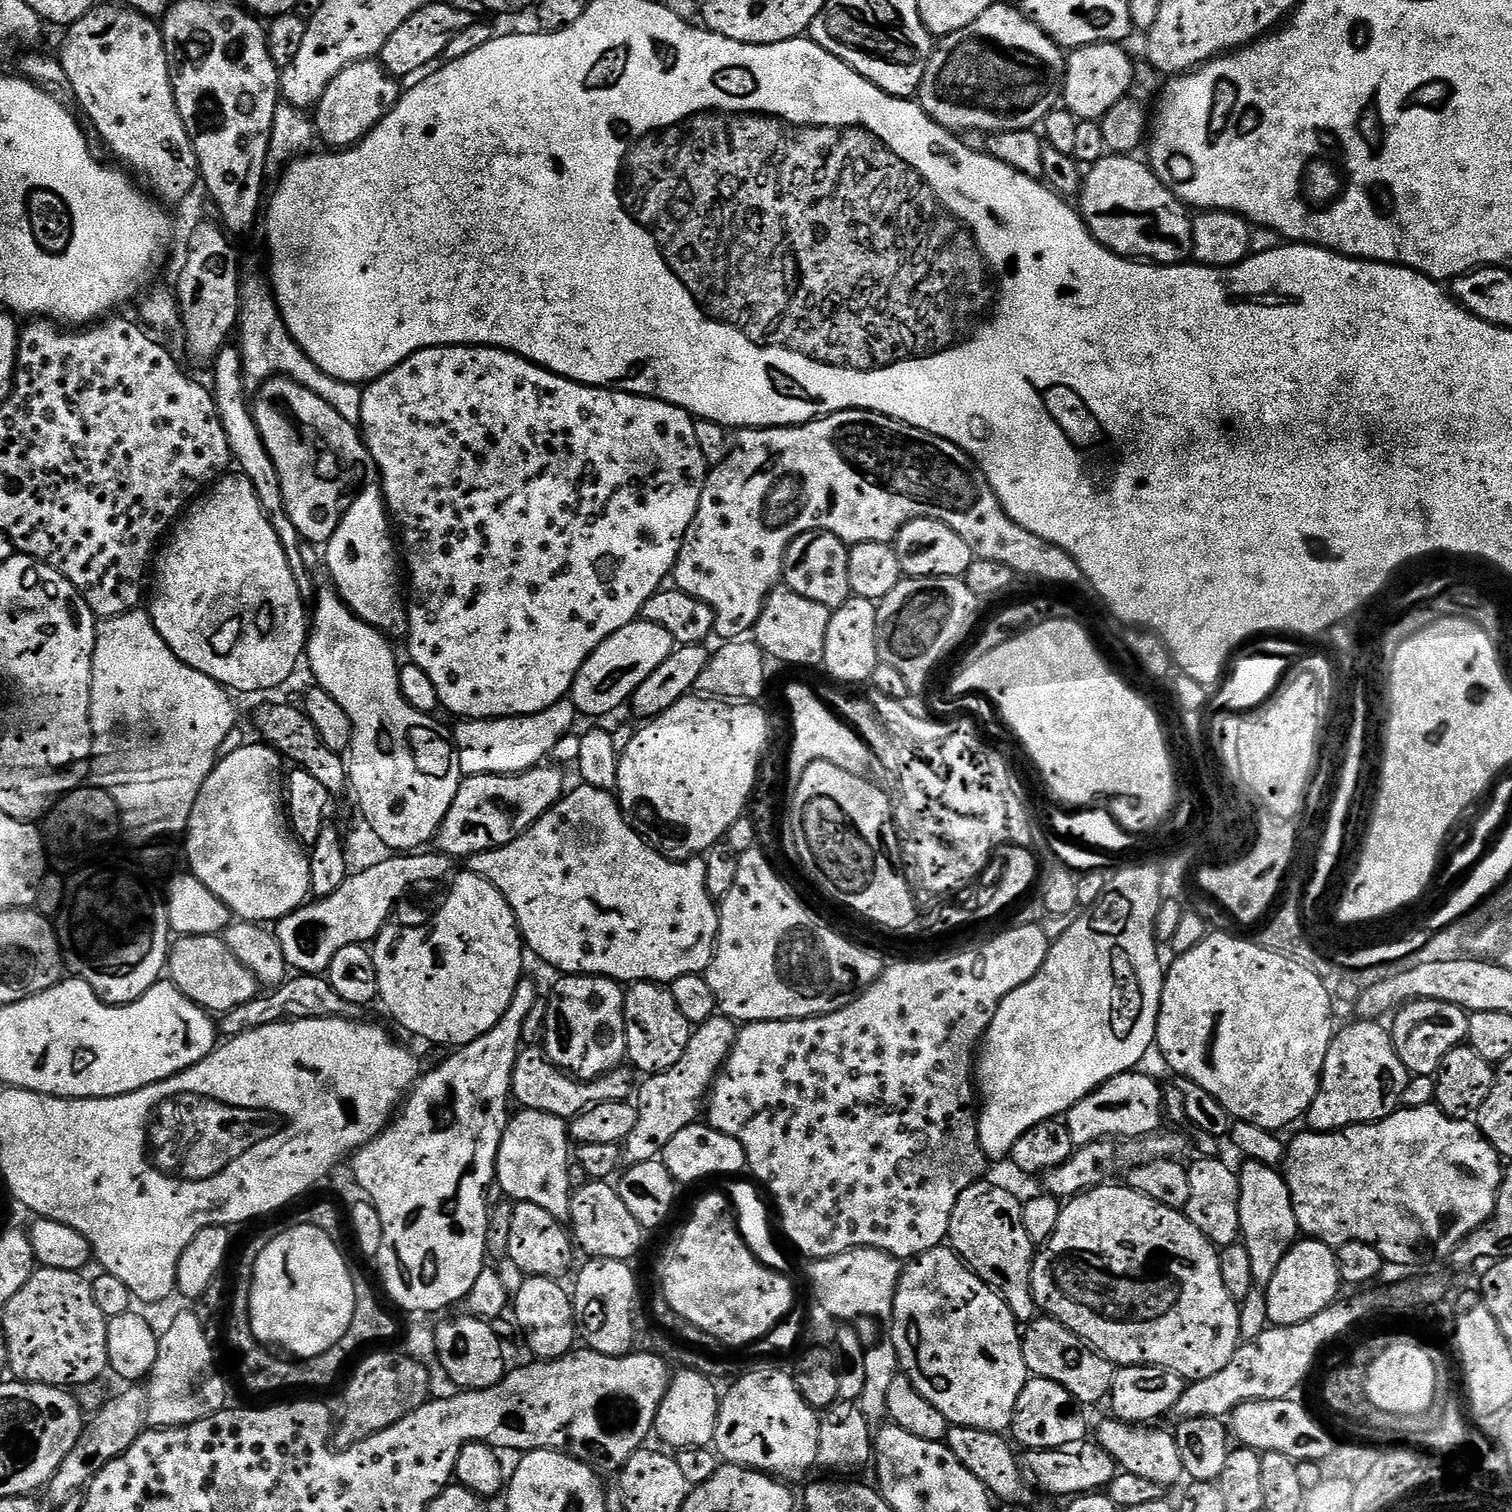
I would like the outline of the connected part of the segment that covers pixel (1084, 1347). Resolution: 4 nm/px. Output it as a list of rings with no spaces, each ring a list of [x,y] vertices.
[[[1041,1315],[1023,1329],[1022,1358],[1033,1377],[1041,1376],[1050,1382],[1058,1382],[1070,1393],[1077,1405],[1100,1404],[1109,1399],[1118,1368],[1100,1353],[1095,1352],[1078,1334],[1050,1316]]]

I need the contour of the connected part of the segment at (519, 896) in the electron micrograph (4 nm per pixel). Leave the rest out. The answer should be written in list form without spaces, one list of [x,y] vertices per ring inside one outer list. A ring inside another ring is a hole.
[[[581,783],[580,788],[565,791],[559,802],[536,824],[529,828],[514,842],[503,844],[501,848],[491,848],[467,857],[467,871],[486,878],[506,898],[506,902],[514,910],[516,925],[520,927],[520,936],[525,942],[527,951],[532,952],[540,960],[545,960],[552,968],[557,968],[560,974],[573,976],[607,976],[612,980],[631,986],[637,982],[671,985],[672,981],[686,974],[707,973],[710,962],[716,953],[716,935],[720,929],[720,913],[717,901],[706,890],[706,866],[703,859],[688,858],[685,864],[676,860],[667,860],[660,852],[655,852],[630,825],[624,821],[617,797],[612,792],[603,792],[594,786]]]

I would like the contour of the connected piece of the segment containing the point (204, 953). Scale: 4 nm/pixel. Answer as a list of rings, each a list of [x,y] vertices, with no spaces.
[[[190,935],[177,937],[169,947],[167,973],[180,992],[205,1011],[223,1014],[259,995],[257,977],[236,958],[223,937]]]

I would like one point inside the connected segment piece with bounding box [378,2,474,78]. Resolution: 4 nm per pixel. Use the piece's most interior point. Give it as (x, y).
(421, 40)

